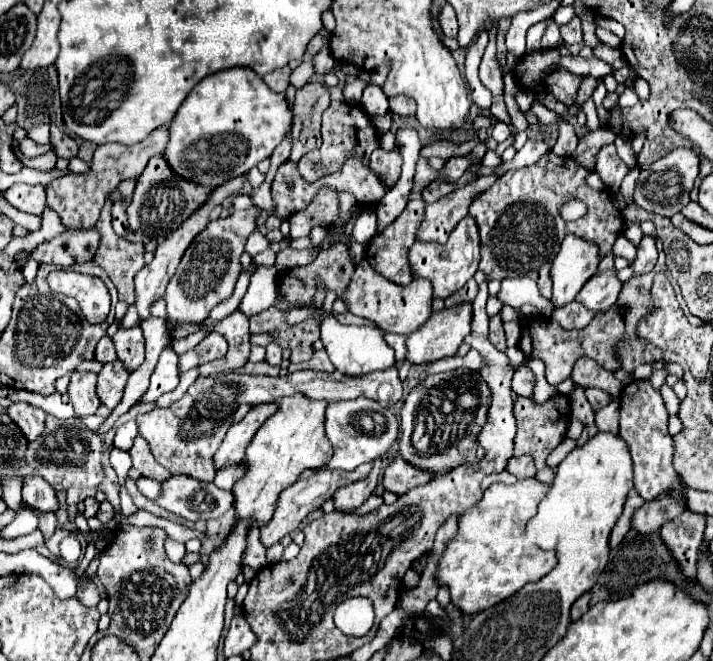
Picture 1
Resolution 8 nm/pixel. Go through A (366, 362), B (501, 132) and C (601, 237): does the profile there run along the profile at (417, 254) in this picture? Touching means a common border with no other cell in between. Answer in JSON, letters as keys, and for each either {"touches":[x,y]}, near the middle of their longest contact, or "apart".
{"A":"apart","B":"apart","C":{"touches":[479,238]}}

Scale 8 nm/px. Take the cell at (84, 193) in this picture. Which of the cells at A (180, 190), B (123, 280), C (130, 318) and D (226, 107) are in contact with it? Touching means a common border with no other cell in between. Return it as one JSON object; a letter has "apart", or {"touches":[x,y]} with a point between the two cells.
{"A":{"touches":[147,163]},"B":{"touches":[100,212]},"C":"apart","D":{"touches":[168,139]}}

